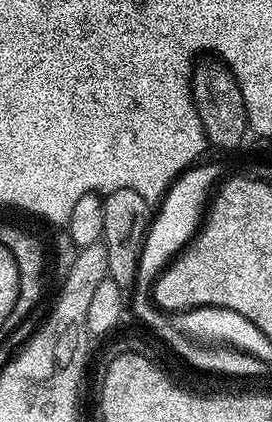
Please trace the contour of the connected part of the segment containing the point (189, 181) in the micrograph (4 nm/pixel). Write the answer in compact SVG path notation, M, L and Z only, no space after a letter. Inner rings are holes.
M211 162L208 166L202 165L196 164L184 170L172 182L171 189L167 191L161 205L158 207L160 210L157 210L157 213L152 217L140 260L143 263L143 278L151 278L151 274L158 278L164 267L195 237L201 225L201 219L204 217L209 195L216 183L220 181L217 163ZM211 185L213 185L212 190ZM207 193L209 193L208 198Z

